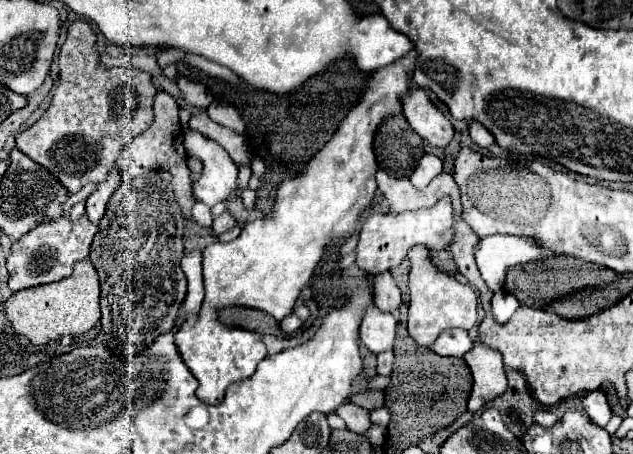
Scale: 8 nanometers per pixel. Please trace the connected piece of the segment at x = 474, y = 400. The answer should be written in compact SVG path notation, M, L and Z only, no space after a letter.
M474 344L474 348L464 356L464 360L474 376L472 394L468 400L468 412L476 414L484 404L506 392L508 380L506 380L502 356L492 348Z

